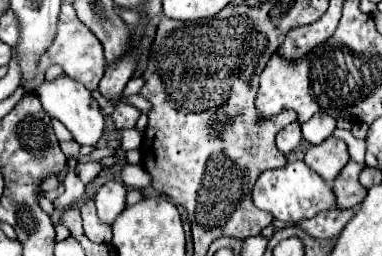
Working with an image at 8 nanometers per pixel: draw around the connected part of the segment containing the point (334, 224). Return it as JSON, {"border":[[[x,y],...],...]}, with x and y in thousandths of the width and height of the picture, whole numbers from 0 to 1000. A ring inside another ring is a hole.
{"border":[[[861,820],[814,859],[788,859],[777,883],[825,938],[872,938],[893,914],[903,875],[924,852],[924,820]]]}

